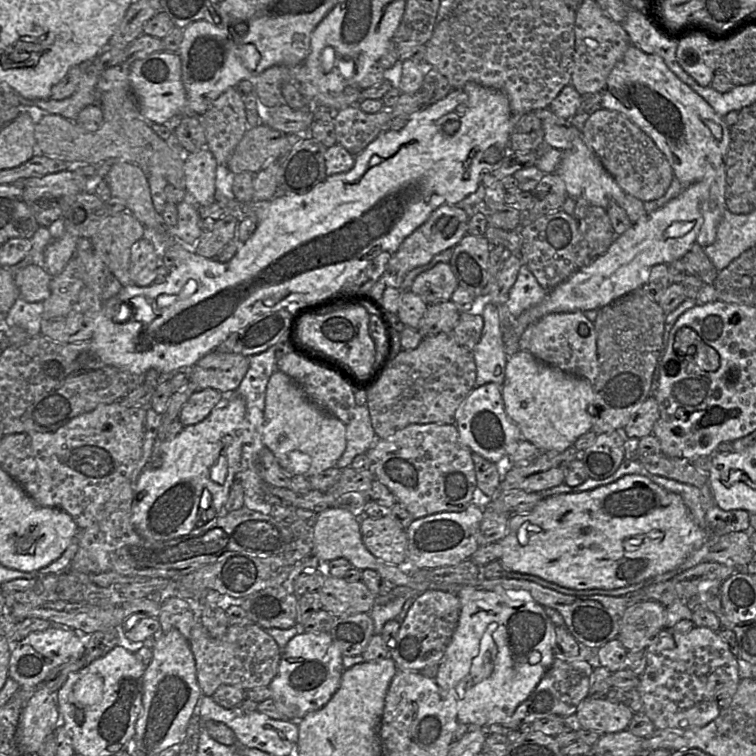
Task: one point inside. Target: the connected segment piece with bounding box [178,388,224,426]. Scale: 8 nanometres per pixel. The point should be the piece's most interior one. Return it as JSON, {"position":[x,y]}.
{"position":[201,403]}

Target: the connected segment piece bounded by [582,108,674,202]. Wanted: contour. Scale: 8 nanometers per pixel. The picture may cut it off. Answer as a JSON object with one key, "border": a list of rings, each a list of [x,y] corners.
{"border":[[[597,110],[585,122],[582,137],[624,193],[642,202],[657,200],[666,193],[674,178],[668,160],[654,141],[623,113]]]}

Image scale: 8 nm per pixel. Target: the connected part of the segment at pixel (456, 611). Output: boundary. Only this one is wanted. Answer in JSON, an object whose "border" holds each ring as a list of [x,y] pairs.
{"border":[[[427,590],[416,597],[401,623],[390,657],[397,669],[421,671],[439,665],[458,626],[461,603],[457,595],[440,590]]]}

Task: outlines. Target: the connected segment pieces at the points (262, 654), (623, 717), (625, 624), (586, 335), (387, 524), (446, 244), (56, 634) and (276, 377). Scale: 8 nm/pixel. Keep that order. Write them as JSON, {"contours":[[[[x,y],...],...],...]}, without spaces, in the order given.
{"contours":[[[[198,614],[198,620],[191,631],[189,643],[195,659],[197,682],[205,696],[212,696],[221,685],[232,685],[244,690],[268,687],[278,673],[282,650],[273,637],[257,624],[229,625],[223,635],[214,638],[200,623]]],[[[588,696],[578,706],[575,715],[581,728],[603,735],[626,730],[633,714],[624,703],[613,703],[606,698]]],[[[648,600],[630,605],[624,612],[618,639],[628,651],[645,650],[664,628],[665,608]]],[[[581,311],[545,315],[524,330],[519,348],[548,365],[587,379],[592,385],[599,374],[595,326]]],[[[389,514],[380,518],[363,516],[360,518],[362,540],[368,551],[387,564],[400,565],[407,557],[407,529],[395,521]]],[[[441,205],[434,210],[425,223],[418,227],[392,254],[388,270],[391,273],[404,277],[416,267],[429,263],[438,253],[453,248],[466,235],[468,229],[469,215],[465,210],[455,205]]],[[[51,626],[32,632],[20,642],[12,644],[8,675],[20,685],[20,689],[36,689],[54,668],[82,658],[84,652],[85,641],[75,630]]],[[[276,370],[271,375],[266,388],[263,444],[271,450],[290,478],[311,477],[336,466],[346,449],[346,425],[313,405],[288,375]]]]}

